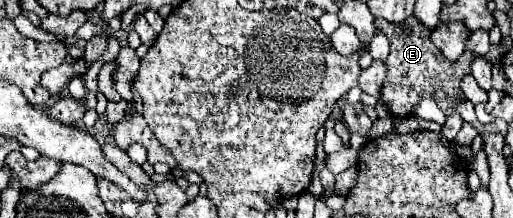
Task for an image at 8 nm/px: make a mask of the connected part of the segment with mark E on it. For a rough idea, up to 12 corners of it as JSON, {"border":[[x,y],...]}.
{"border":[[416,17],[380,21],[390,39],[380,101],[392,117],[420,99],[462,101],[470,51],[452,63]]}

